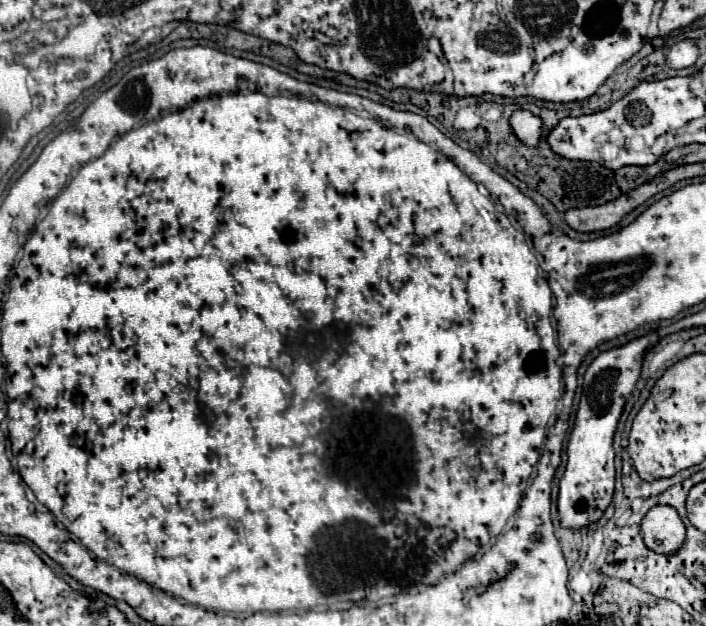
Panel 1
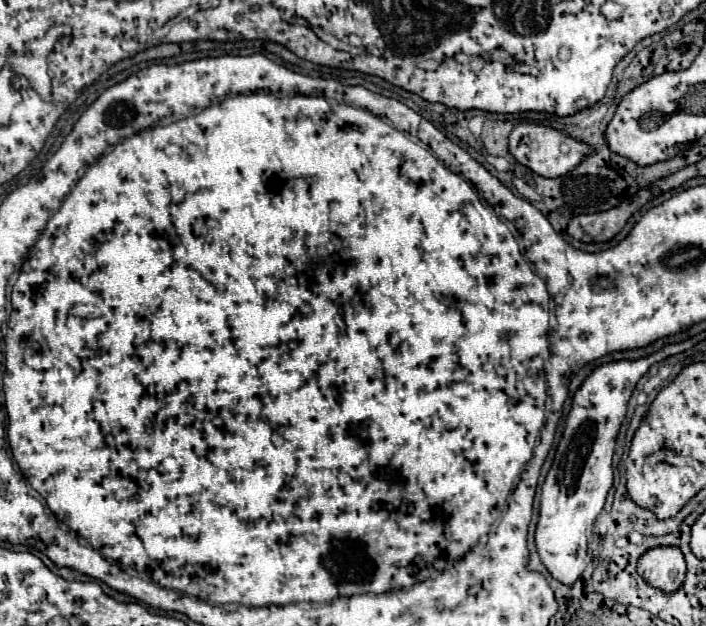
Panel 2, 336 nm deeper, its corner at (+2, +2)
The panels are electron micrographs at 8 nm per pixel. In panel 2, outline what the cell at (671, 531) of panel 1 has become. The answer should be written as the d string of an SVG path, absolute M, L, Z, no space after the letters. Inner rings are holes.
M653 547L641 555L637 571L653 587L671 593L685 579L685 557L677 547Z

